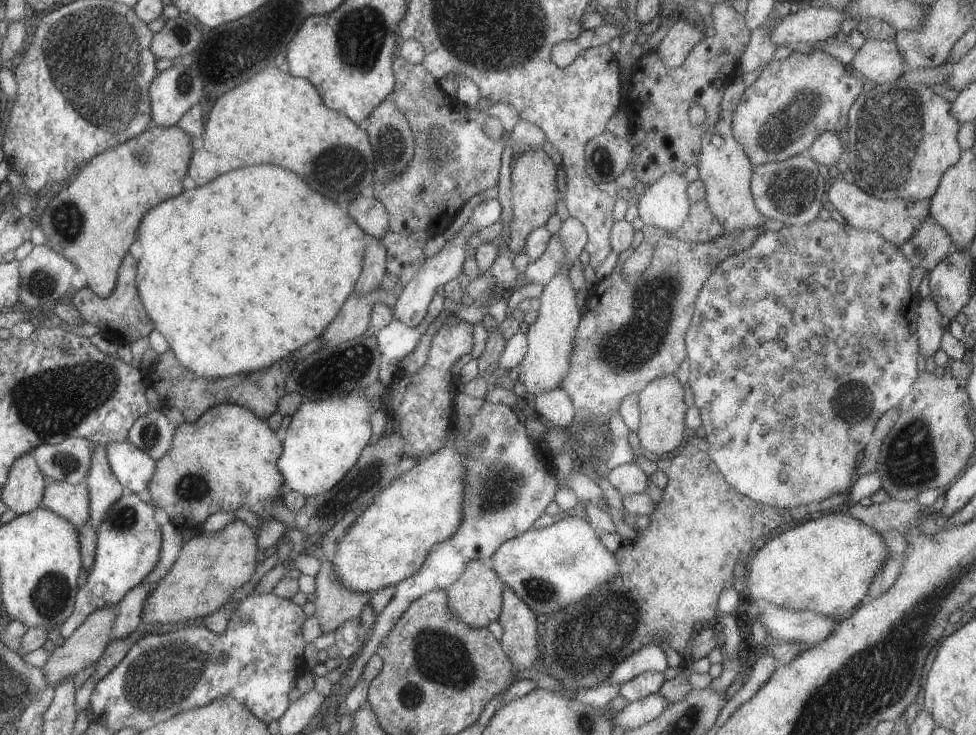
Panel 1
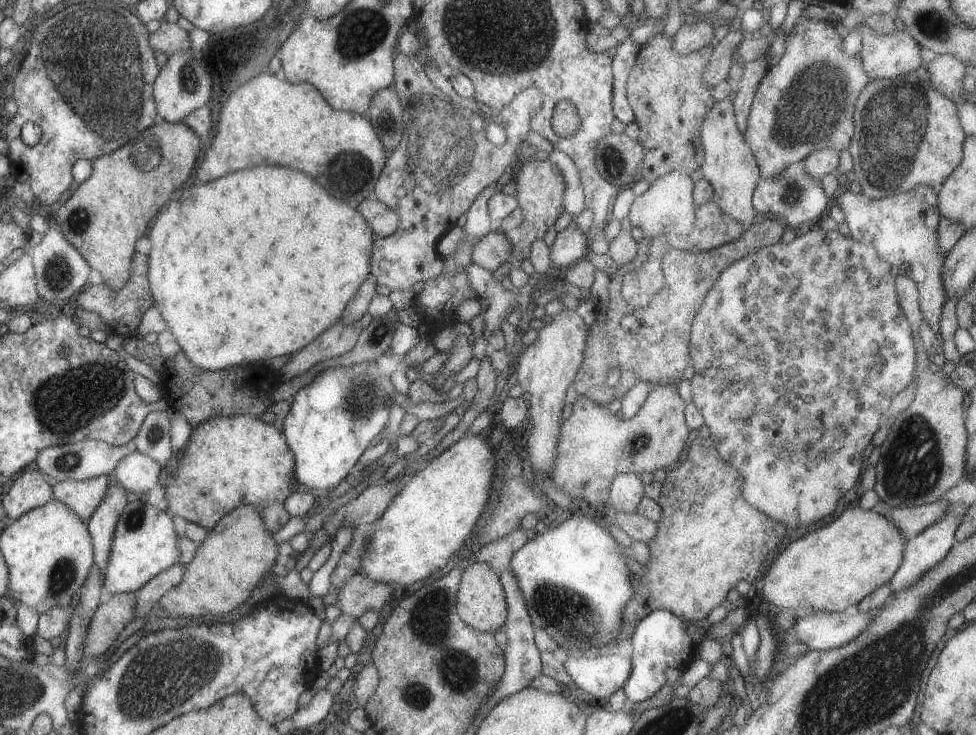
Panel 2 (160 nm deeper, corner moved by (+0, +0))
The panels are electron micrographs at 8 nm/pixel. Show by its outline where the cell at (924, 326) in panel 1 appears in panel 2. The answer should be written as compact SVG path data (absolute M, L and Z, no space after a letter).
M915 185L907 192L891 195L884 199L870 199L861 192L852 194L846 191L839 194L836 198L837 205L840 206L844 214L844 221L849 228L850 237L858 243L871 245L875 249L877 256L889 265L900 266L906 263L906 276L913 280L918 292L918 307L922 314L922 318L927 320L929 326L937 334L940 312L947 297L944 292L944 284L942 283L940 274L942 264L944 263L946 254L938 245L937 227L941 220L938 209L938 198L935 192L927 185Z

